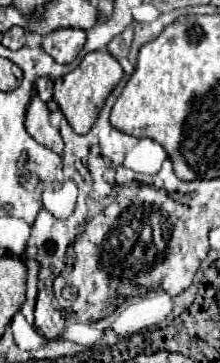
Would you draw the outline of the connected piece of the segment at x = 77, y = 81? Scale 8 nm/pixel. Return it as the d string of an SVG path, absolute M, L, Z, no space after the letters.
M93 51L83 57L83 61L79 63L77 69L73 69L71 73L67 73L55 81L53 99L57 101L59 109L63 111L63 115L67 117L67 121L75 133L79 133L79 135L89 133L89 129L97 121L97 115L103 109L109 93L117 87L121 77L123 77L123 69L109 51Z

